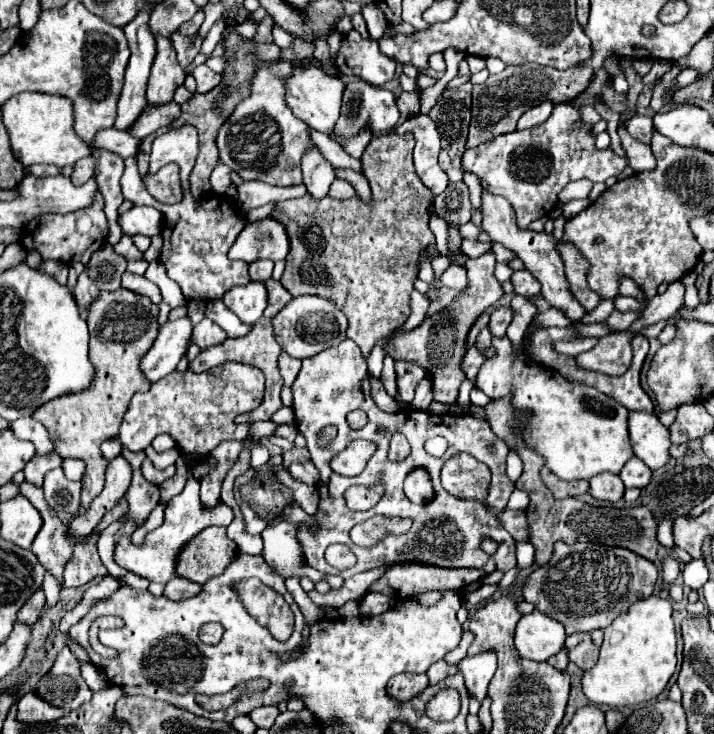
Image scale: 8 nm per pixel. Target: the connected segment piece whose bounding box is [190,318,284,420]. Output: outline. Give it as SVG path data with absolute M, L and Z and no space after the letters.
M260 318L252 332L242 336L242 338L226 338L222 344L216 344L212 348L206 348L200 352L200 356L196 360L190 362L190 368L194 368L194 372L204 372L204 370L210 370L214 368L216 364L222 364L222 362L244 362L244 364L252 364L252 366L258 366L262 368L264 376L266 376L266 394L264 394L264 402L262 406L258 406L258 410L254 410L252 414L262 414L264 420L268 420L272 416L272 412L278 412L284 404L280 400L280 386L282 386L282 380L280 380L280 372L278 372L278 354L280 354L280 346L278 342L274 340L274 332L272 332L272 322L268 322L268 318Z

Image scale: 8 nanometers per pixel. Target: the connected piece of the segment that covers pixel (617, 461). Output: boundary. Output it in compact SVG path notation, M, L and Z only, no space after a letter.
M528 326L522 350L514 350L507 336L492 337L496 356L488 358L476 378L480 388L490 400L512 396L514 408L514 434L522 436L524 444L546 460L546 466L562 480L590 480L600 472L620 474L622 466L634 456L628 440L628 410L614 398L598 392L592 386L566 380L564 376L536 364L526 352L526 340L530 332L542 330L540 326Z

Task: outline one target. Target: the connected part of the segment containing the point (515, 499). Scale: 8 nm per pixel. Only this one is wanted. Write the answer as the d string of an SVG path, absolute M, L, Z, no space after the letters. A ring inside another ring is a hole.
M515 488L515 490L513 491L513 493L509 498L507 508L524 511L529 506L529 502L530 502L530 499L529 499L528 493Z

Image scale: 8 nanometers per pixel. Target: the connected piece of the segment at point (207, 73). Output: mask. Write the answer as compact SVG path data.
M200 64L198 68L194 68L192 76L196 78L196 84L198 84L196 92L200 92L200 94L216 88L216 84L220 84L220 80L222 80L222 76L216 74L216 72L212 72L206 64Z

